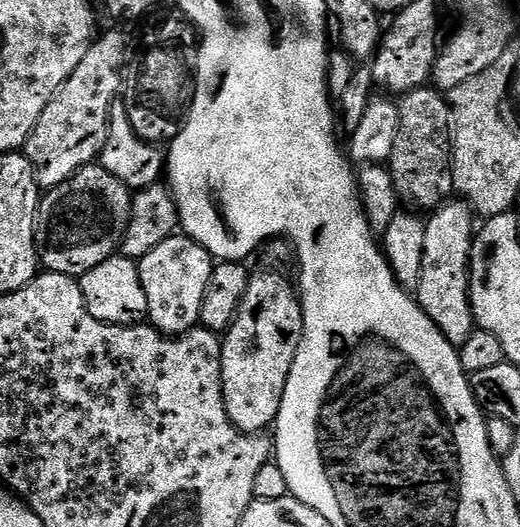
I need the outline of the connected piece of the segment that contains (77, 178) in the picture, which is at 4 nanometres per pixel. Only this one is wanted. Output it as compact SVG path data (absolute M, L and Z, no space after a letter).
M98 162L80 169L60 186L49 189L41 197L38 223L34 226L34 240L38 243L41 267L47 272L81 278L88 270L100 266L100 262L115 255L122 247L124 230L128 230L131 199L131 189L126 188L124 182L120 182L120 178L112 178L112 174L108 174L108 170L104 170Z

